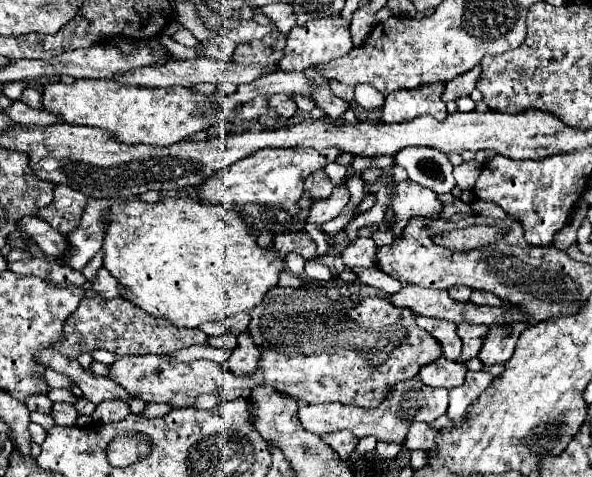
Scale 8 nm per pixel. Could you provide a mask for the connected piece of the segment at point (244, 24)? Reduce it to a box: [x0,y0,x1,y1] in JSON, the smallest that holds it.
[221,19,275,43]

